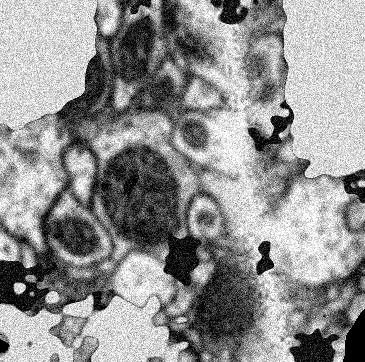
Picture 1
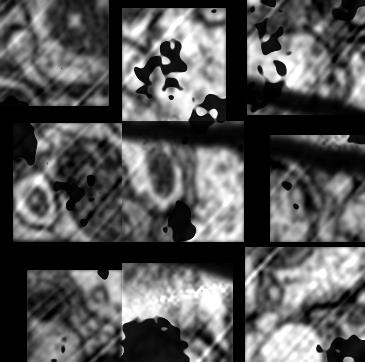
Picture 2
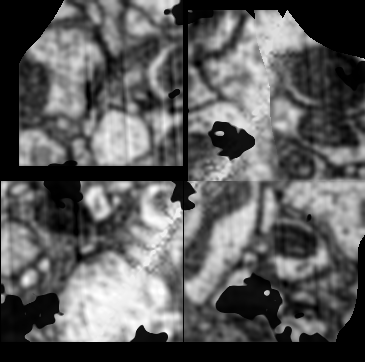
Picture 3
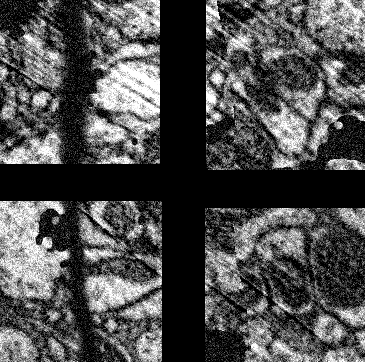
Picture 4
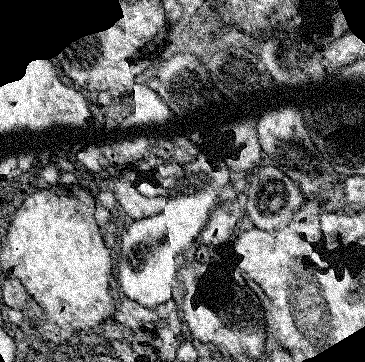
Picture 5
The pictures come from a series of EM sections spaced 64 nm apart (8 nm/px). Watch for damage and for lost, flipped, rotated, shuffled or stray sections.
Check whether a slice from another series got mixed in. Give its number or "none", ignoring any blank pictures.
none

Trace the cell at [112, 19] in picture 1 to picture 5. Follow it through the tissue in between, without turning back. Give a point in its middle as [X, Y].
[362, 190]

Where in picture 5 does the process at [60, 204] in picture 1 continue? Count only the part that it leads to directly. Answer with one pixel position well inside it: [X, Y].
[248, 80]

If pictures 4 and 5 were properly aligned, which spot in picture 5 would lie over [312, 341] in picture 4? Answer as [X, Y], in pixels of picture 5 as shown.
[353, 203]

